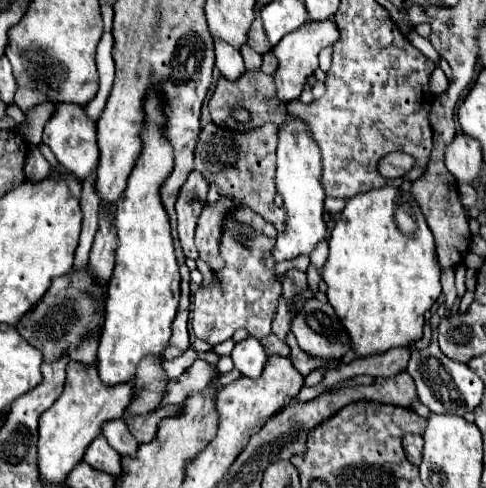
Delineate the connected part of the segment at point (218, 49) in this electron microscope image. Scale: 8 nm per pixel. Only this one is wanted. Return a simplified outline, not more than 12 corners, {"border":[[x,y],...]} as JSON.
{"border":[[215,41],[215,67],[227,81],[245,73],[241,53]]}

